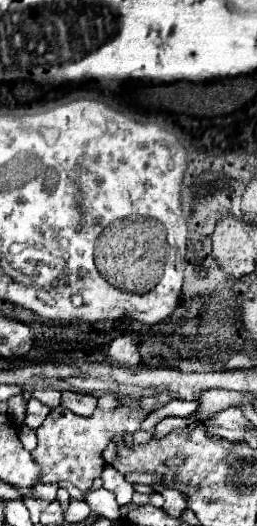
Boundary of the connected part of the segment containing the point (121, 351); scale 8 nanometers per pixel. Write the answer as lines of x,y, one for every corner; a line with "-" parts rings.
127,334
115,338
111,342
111,346
109,346
109,360
113,364
125,366
125,368
137,366
141,362
141,354
139,354
137,342
131,336
127,336

